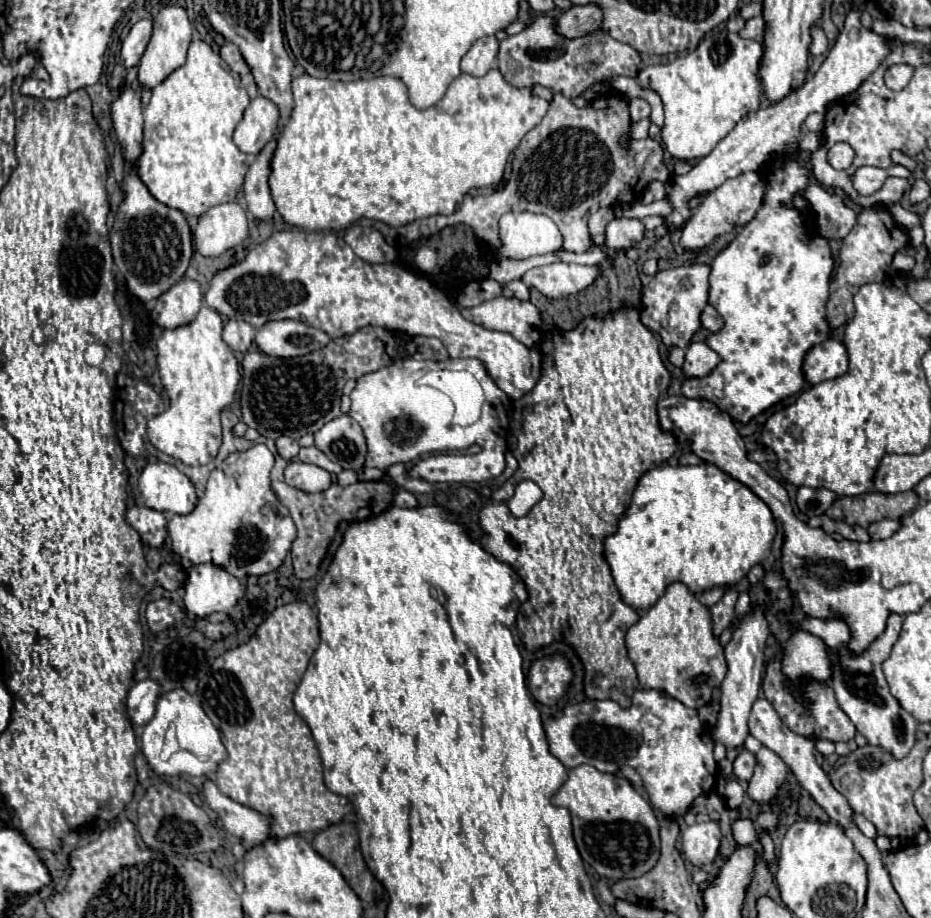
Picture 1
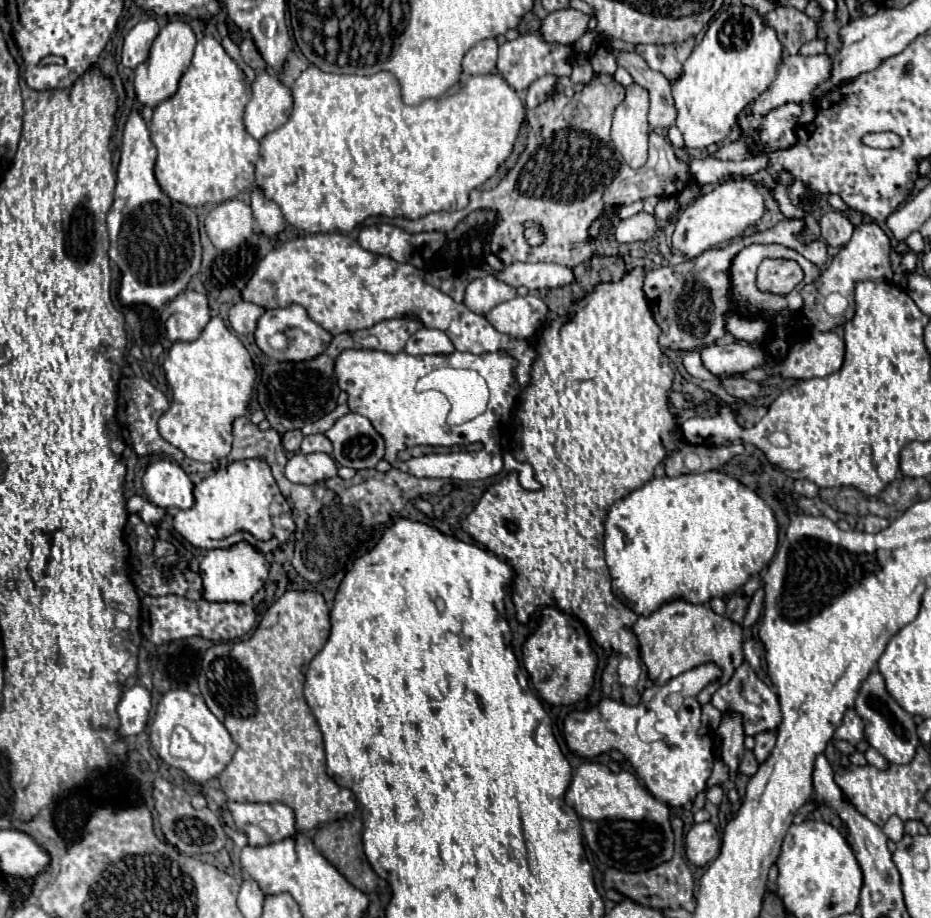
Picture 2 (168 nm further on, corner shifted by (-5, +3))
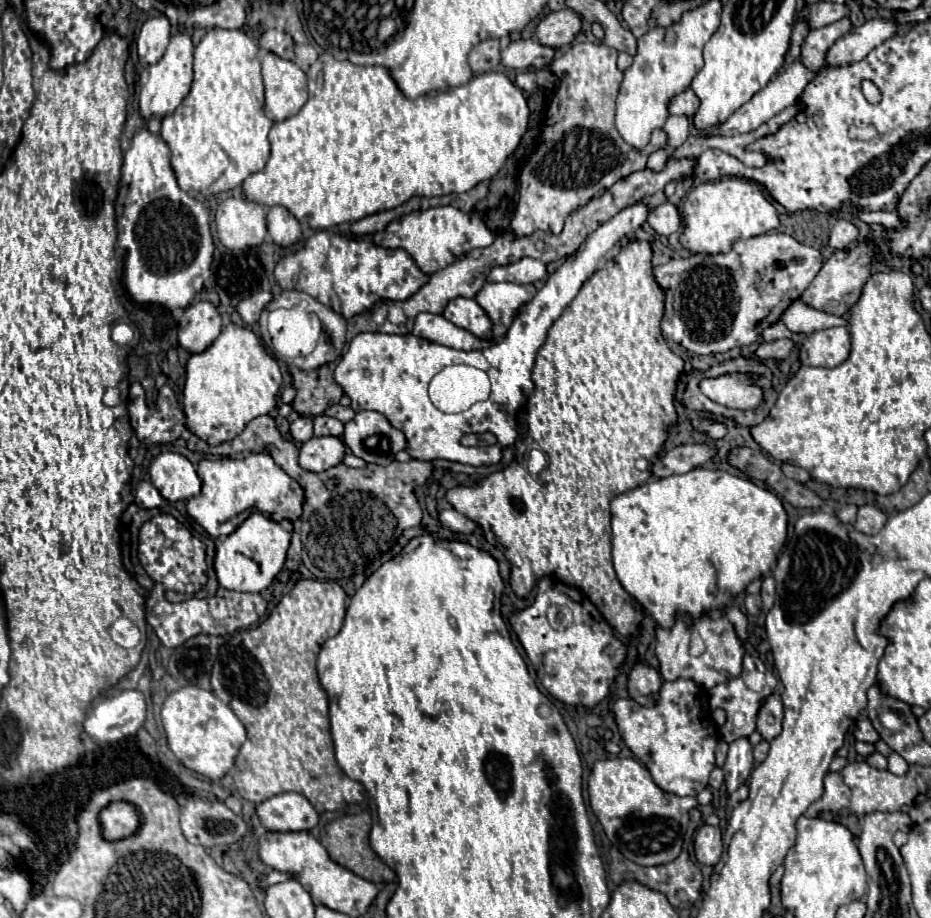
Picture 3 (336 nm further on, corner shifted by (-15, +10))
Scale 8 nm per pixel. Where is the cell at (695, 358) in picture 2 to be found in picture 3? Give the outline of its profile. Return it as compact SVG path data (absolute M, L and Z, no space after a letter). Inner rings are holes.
M832 327L810 333L800 347L800 363L836 367L850 355L850 333L846 327Z

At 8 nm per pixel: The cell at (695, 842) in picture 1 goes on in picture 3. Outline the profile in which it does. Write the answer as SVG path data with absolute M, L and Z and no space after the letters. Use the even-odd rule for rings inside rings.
M702 825L694 839L694 855L702 865L716 865L722 855L722 831L720 827Z

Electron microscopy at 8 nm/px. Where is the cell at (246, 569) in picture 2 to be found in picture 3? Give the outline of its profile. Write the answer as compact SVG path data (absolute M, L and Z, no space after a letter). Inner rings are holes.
M252 513L234 533L224 537L222 543L216 547L214 569L220 587L232 591L250 591L250 593L258 593L266 589L280 573L286 561L290 539L292 539L292 523L288 519L276 523L266 515Z

